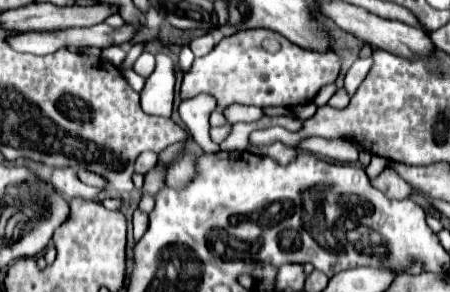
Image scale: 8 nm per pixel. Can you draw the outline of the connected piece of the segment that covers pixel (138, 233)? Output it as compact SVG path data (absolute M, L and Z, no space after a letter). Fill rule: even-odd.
M135 211L135 215L133 215L133 237L135 237L135 241L139 241L143 237L143 233L147 231L147 223L149 223L147 215Z

